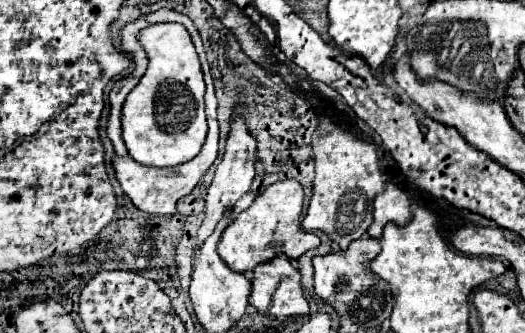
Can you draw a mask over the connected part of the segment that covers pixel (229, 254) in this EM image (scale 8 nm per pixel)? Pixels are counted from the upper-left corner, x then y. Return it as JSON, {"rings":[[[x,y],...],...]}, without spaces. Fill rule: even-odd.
{"rings":[[[286,178],[270,184],[262,194],[254,198],[254,202],[240,212],[224,230],[218,242],[218,254],[234,272],[254,270],[258,264],[276,258],[276,254],[286,254],[290,260],[298,260],[312,248],[320,246],[320,238],[314,232],[306,232],[300,226],[304,190],[300,182]]]}

